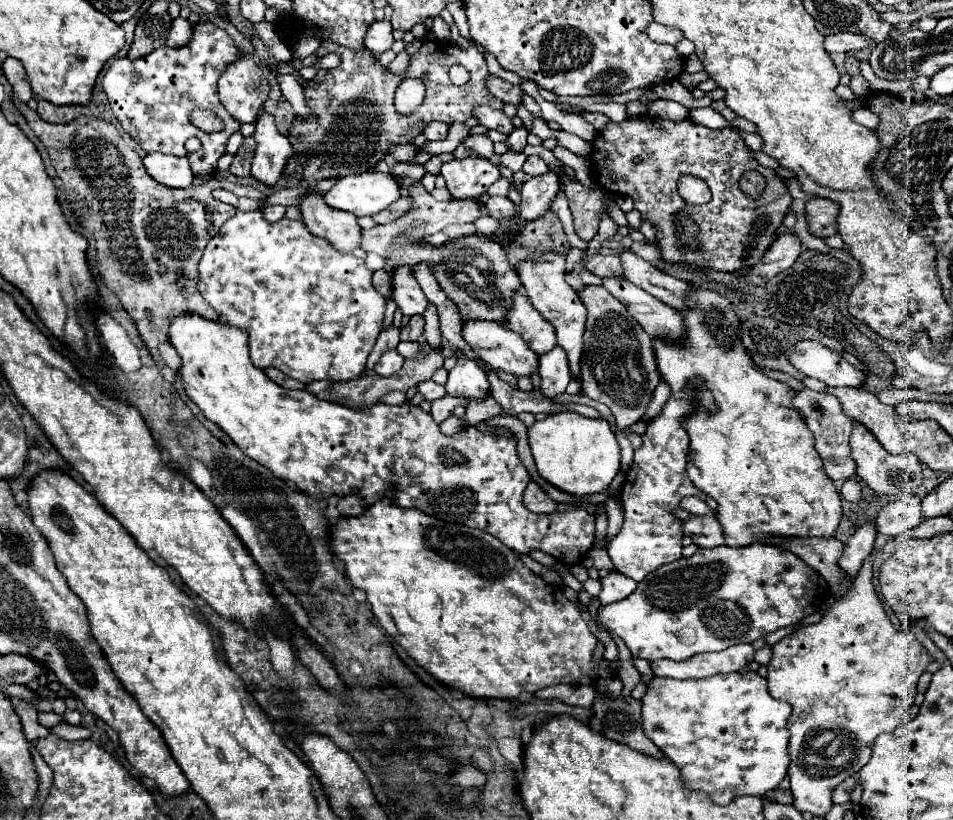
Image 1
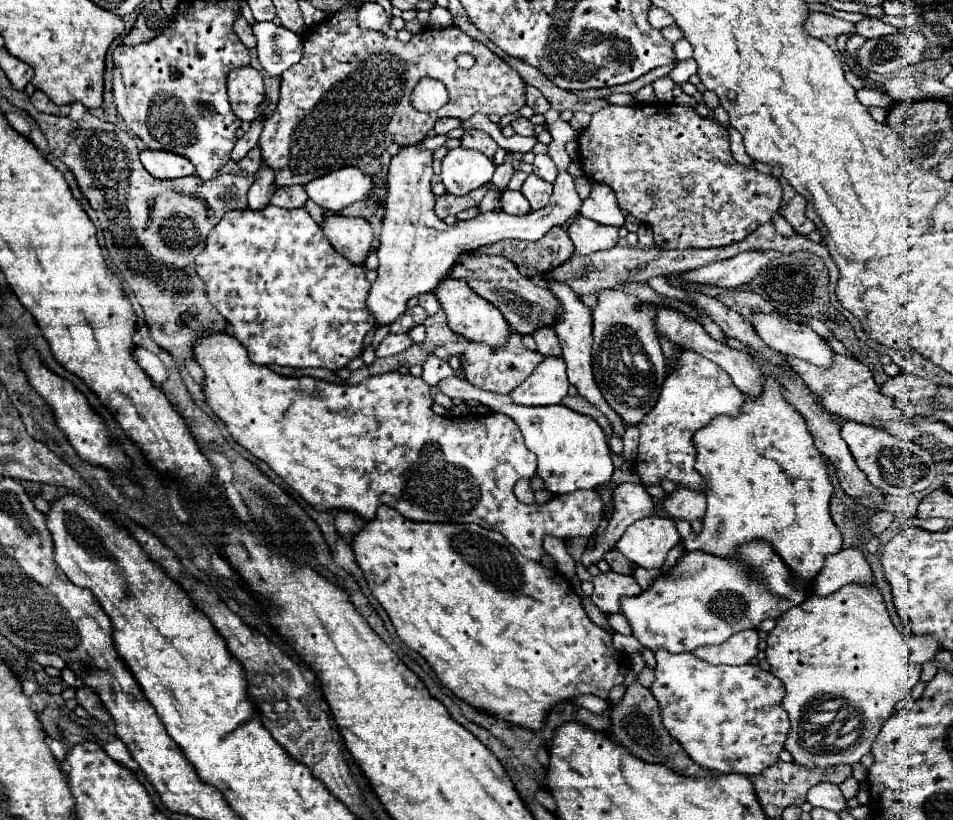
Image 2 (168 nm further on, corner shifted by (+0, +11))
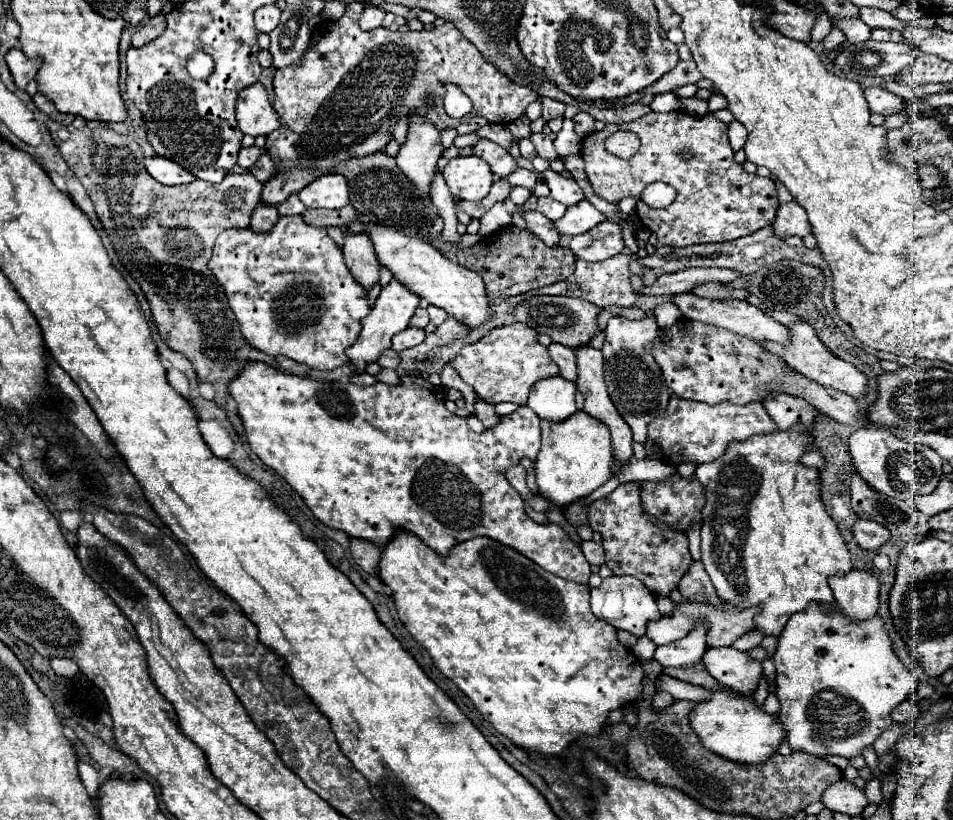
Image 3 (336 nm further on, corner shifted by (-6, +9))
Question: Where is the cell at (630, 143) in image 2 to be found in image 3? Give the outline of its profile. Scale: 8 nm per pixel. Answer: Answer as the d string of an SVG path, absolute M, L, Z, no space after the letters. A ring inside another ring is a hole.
M650 111L648 115L634 119L630 123L606 125L602 131L586 135L582 141L582 157L584 157L586 173L588 173L588 179L594 187L594 191L608 203L618 203L622 197L636 197L638 199L638 211L636 211L638 219L642 221L642 225L646 229L656 233L656 237L662 245L688 247L694 243L732 241L738 237L746 237L762 227L768 227L774 221L776 209L780 203L778 203L774 181L770 177L750 175L734 161L734 151L728 143L726 133L728 133L728 125L710 113L704 117L698 117L698 115L690 115L686 111L670 111L670 113L652 113ZM616 131L632 131L634 135L638 135L640 149L632 159L620 159L606 151L604 141L606 141L606 137L610 137ZM682 149L690 149L692 159L684 161L680 157ZM656 181L664 181L678 191L676 199L664 209L652 209L640 199L644 187L650 183L656 183Z

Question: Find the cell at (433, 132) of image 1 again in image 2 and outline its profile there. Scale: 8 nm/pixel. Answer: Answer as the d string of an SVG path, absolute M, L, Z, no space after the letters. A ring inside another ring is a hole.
M446 117L446 119L438 119L434 129L436 129L436 133L438 133L438 135L446 135L448 131L456 129L460 123L462 123L460 119L452 119L452 117Z

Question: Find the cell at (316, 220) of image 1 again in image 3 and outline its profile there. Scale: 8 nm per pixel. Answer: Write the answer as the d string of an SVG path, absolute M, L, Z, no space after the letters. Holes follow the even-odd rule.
M348 233L344 239L346 243L342 247L342 253L350 273L366 291L370 291L380 281L380 263L374 255L374 247L366 233Z

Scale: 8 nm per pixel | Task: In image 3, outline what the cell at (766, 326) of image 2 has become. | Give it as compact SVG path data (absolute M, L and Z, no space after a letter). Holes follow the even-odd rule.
M680 293L680 295L672 297L672 303L682 311L682 315L686 319L692 319L692 321L718 325L718 327L736 331L740 335L748 335L748 337L758 339L758 341L764 341L764 339L766 341L776 341L776 343L788 343L790 341L790 331L782 323L770 319L758 307L754 307L754 305L750 305L746 301L714 301L714 299L698 297L694 293Z

